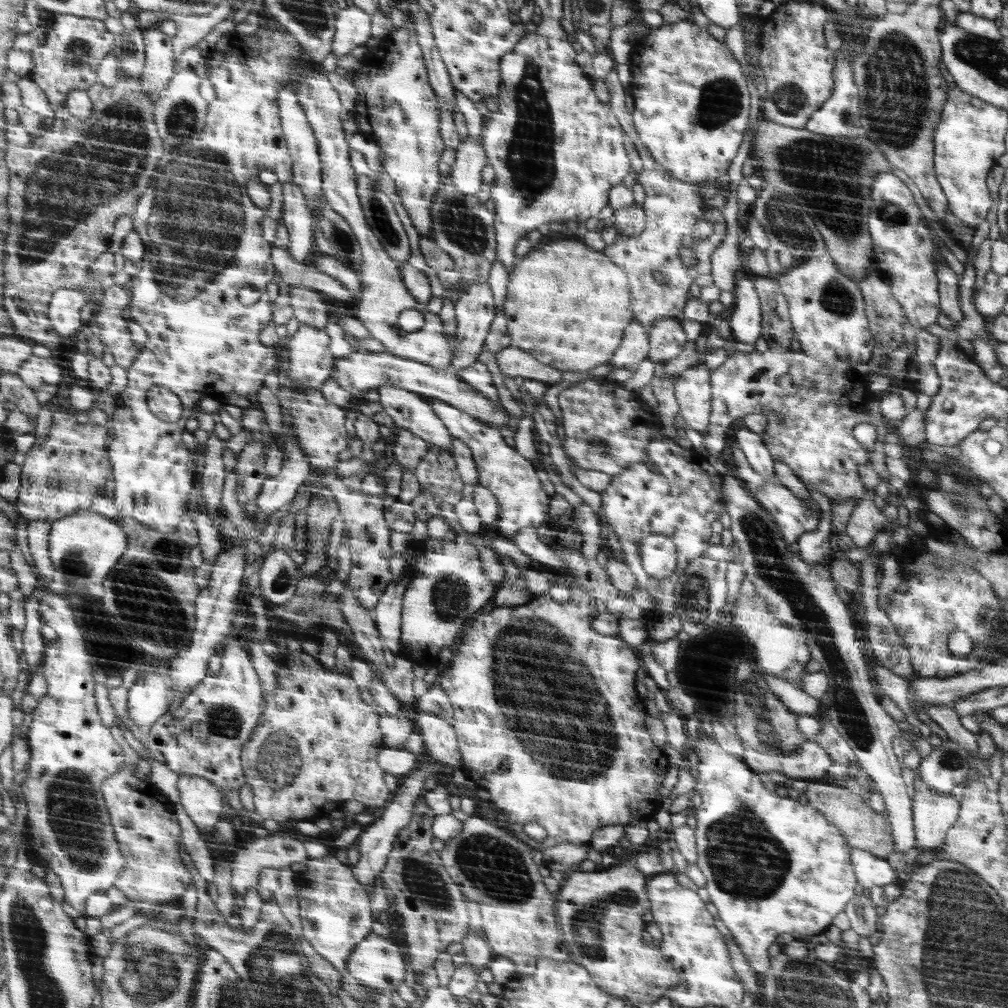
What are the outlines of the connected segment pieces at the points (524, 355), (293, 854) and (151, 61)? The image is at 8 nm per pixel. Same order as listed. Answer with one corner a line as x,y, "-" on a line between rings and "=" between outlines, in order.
514,346
503,348
495,354
499,371
506,378
521,376
523,379
539,380
549,386
561,380
561,370
536,360
529,352
=
287,833
258,837
241,848
233,863
232,885
236,896
244,895
263,868
290,867
293,862
305,862
309,856
305,842
290,837
=
161,24
144,29
147,42
147,65
143,72
143,85
148,96
157,100
170,86
177,73
174,38
162,30

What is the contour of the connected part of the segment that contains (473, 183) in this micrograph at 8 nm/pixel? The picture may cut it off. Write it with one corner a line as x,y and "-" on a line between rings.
465,139
456,150
450,184
464,195
476,195
483,184
481,173
486,164
483,147
476,140

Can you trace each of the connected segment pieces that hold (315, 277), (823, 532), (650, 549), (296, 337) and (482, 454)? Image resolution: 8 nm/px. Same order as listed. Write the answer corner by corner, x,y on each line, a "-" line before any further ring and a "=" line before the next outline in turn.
272,248
272,262
276,272
289,285
301,284
306,288
324,292
331,298
346,302
350,309
360,302
360,294
352,294
339,280
324,274
314,264
294,261
284,248
=
806,484
810,496
820,505
820,524
815,532
805,533
798,540
799,556
801,560
810,566
819,566
830,559
832,550
830,538
834,534
831,524
830,499
818,490
814,484
=
652,533
640,539
639,548
643,568
652,578
662,580
675,572
677,548
670,537
=
301,324
289,338
289,346
292,346
291,365
287,372
289,386
294,386
296,394
307,388
319,389
335,371
335,358
328,348
328,333
324,329
=
418,396
434,409
451,436
458,437
471,450
477,466
478,481
490,489
499,504
499,517
494,522
498,534
512,538
522,528
537,529
543,522
552,522
549,518
551,497
542,488
535,466
504,441
500,430
484,424
480,419
454,408
447,402

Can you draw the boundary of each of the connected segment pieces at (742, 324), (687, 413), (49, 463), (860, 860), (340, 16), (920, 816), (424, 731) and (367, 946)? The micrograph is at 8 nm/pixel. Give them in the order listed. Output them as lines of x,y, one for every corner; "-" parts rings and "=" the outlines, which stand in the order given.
744,276
735,281
735,310
729,325
732,339
746,344
754,344
761,337
762,309
754,281
=
700,364
681,372
673,384
680,416
699,433
706,432
711,423
710,381
710,370
=
54,409
54,416
49,439
30,451
23,466
23,485
18,507
22,516
30,522
54,522
75,512
92,509
94,500
105,493
108,478
115,478
109,455
113,432
106,425
94,424
93,421
84,424
84,417
80,414
=
850,848
855,878
865,888
897,883
895,870
886,858
859,848
=
350,4
335,15
335,33
332,43
332,54
336,58
350,54
356,46
364,45
370,40
370,14
364,9
=
915,778
914,795
911,796
913,823
915,826
915,841
918,850
940,848
946,842
947,832
951,830
959,818
959,801
951,794
944,794
931,789
922,779
=
419,712
416,724
428,757
441,761
449,770
463,770
453,724
432,712
=
372,933
349,956
347,969
366,986
390,994
404,982
406,964
400,951
392,939

